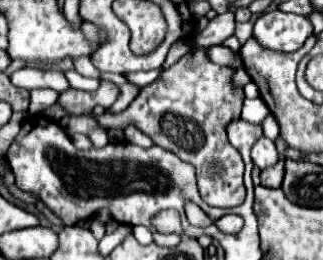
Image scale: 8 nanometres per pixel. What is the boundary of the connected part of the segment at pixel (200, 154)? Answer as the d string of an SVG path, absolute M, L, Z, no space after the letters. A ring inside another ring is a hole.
M191 48L177 64L163 70L153 84L141 88L139 96L125 112L115 116L105 112L103 116L97 116L97 120L105 128L121 130L127 124L135 124L157 146L177 154L195 168L201 198L209 206L239 206L245 200L243 160L241 154L229 144L225 126L241 114L245 96L233 88L231 76L231 68L211 64L205 58L205 48Z

